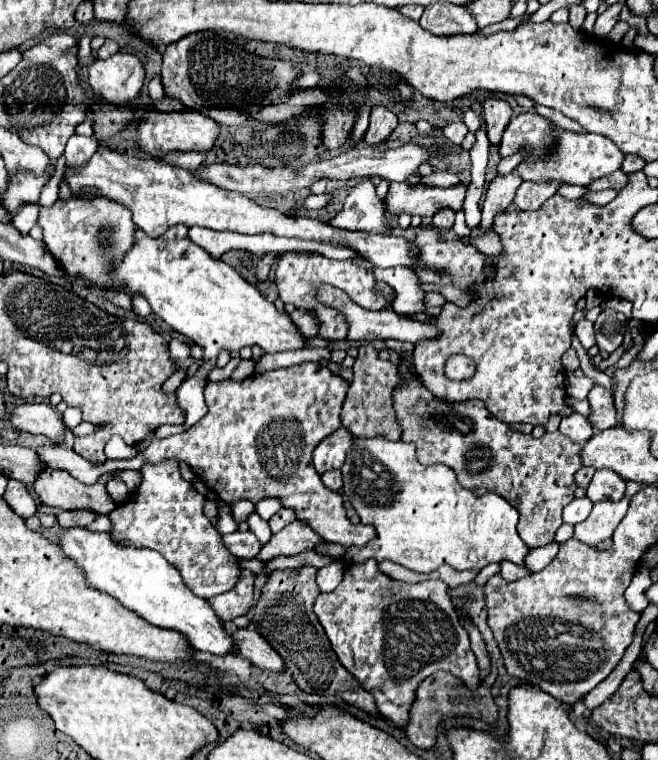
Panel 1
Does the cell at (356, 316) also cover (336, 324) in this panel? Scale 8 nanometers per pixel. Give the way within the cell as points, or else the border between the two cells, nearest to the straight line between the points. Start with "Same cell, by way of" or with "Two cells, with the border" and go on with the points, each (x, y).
Two cells, with the border (347, 339), (349, 323), (345, 315), (342, 315), (342, 312), (338, 311), (337, 308), (322, 303), (318, 299), (318, 290)

